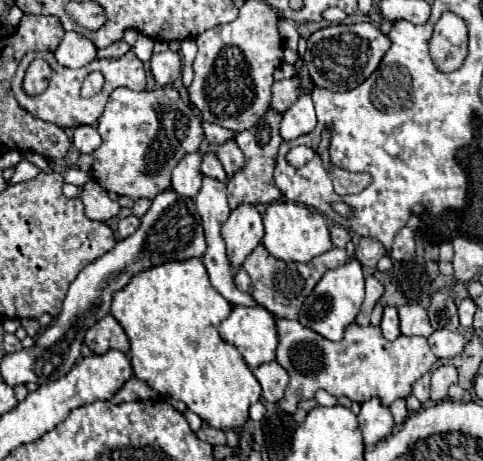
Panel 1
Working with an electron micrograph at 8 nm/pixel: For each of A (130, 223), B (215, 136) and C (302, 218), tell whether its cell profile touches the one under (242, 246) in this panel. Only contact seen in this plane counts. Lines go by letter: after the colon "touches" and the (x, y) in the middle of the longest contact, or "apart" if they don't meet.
A: apart
B: apart
C: touches (262, 225)

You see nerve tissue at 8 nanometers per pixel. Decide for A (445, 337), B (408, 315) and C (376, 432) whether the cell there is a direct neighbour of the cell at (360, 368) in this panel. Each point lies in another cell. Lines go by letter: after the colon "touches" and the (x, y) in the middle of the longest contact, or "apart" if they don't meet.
A: touches (431, 349)
B: touches (414, 335)
C: touches (379, 400)

